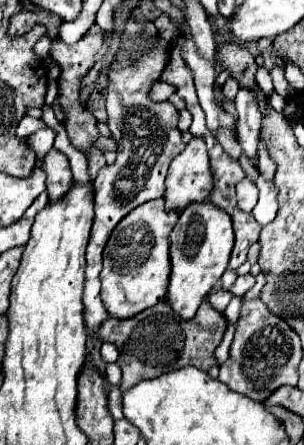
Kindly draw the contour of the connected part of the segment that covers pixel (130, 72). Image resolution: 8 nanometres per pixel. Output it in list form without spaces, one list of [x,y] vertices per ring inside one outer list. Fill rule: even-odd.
[[[159,39],[157,49],[151,49],[145,53],[143,59],[131,63],[125,59],[125,53],[117,53],[117,61],[111,67],[109,73],[109,95],[107,95],[107,125],[111,131],[111,137],[117,141],[117,159],[111,167],[103,167],[93,181],[95,187],[95,219],[91,229],[91,239],[87,245],[87,269],[85,269],[85,289],[83,289],[83,317],[85,327],[91,333],[91,337],[99,339],[97,329],[101,327],[101,321],[105,321],[109,315],[99,299],[99,273],[103,267],[101,253],[115,229],[115,225],[129,215],[135,207],[143,205],[145,201],[153,201],[163,197],[165,193],[165,177],[169,163],[173,157],[177,157],[185,143],[181,141],[181,133],[177,129],[179,113],[169,103],[153,103],[149,99],[149,89],[155,81],[159,81],[163,69],[167,67],[167,43]]]

